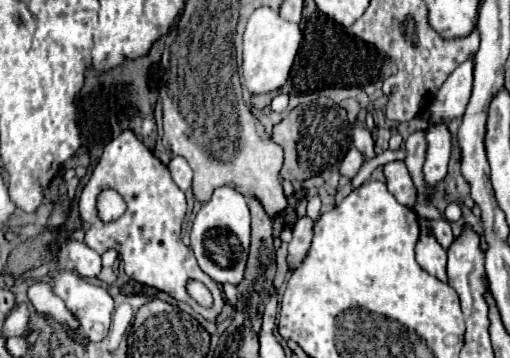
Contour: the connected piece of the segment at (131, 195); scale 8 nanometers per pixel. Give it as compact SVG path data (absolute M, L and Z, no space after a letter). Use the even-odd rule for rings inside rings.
M132 130L122 132L116 140L112 140L104 148L100 162L96 164L88 184L82 190L78 210L80 210L82 222L88 224L84 242L92 250L96 250L98 254L104 254L106 250L116 250L118 256L122 258L124 270L130 278L134 278L140 284L158 288L158 290L170 294L172 298L190 304L196 312L200 312L208 320L218 318L218 314L222 312L222 306L224 306L220 288L208 274L204 274L200 270L192 250L180 242L180 226L182 226L182 218L186 214L184 192L172 182L168 168L144 146L142 140L138 140L134 136ZM104 188L118 190L128 204L124 216L110 224L100 222L100 218L96 216L96 196ZM192 278L206 284L206 288L210 290L210 294L214 298L214 304L210 308L200 306L186 292L186 284Z

